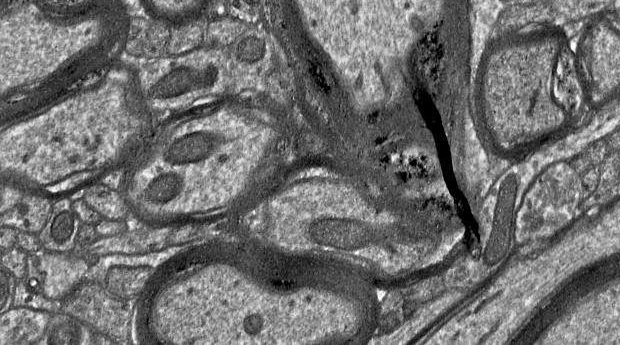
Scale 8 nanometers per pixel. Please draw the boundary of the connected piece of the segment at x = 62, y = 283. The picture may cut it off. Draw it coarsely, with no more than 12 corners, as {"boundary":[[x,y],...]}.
{"boundary":[[41,251],[42,295],[63,300],[84,280],[80,255]]}

